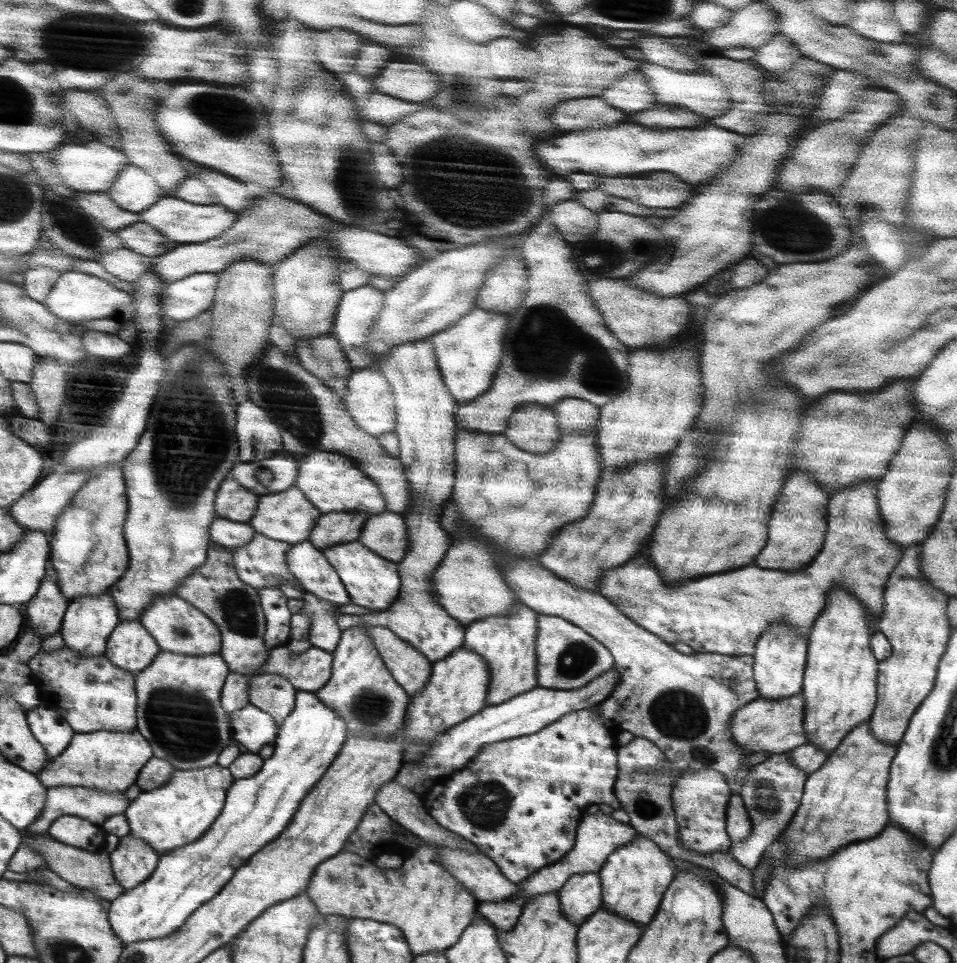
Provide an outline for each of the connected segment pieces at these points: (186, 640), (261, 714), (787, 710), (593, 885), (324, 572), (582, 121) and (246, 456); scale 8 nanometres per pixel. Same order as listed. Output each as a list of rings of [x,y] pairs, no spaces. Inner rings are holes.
[[[178,594],[162,595],[152,603],[146,613],[141,614],[140,621],[157,638],[163,651],[178,652],[192,656],[210,656],[222,654],[224,636],[217,622],[212,617]]]
[[[248,703],[231,716],[234,739],[242,743],[250,753],[258,753],[262,747],[274,743],[280,734],[280,725],[261,708]]]
[[[800,693],[785,699],[756,699],[746,704],[740,711],[733,715],[732,727],[733,739],[738,747],[742,747],[747,753],[768,752],[785,753],[794,751],[795,748],[809,743],[809,735],[806,736],[805,728],[805,697]]]
[[[599,871],[574,874],[558,894],[562,912],[577,925],[604,906],[604,885]]]
[[[309,540],[292,546],[287,561],[294,578],[304,586],[304,590],[324,600],[333,601],[338,606],[352,602],[337,570],[322,550],[310,544]]]
[[[584,97],[560,101],[550,114],[550,122],[563,132],[610,127],[624,120],[628,112],[606,104],[600,97]]]
[[[252,402],[240,406],[237,430],[241,440],[241,458],[238,464],[248,461],[263,461],[284,448],[282,430],[262,408]]]

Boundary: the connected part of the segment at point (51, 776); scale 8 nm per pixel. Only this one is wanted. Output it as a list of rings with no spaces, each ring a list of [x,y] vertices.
[[[137,729],[132,732],[100,731],[77,733],[73,743],[38,776],[48,788],[70,785],[96,787],[110,793],[127,791],[137,784],[146,764],[155,758],[150,741]]]

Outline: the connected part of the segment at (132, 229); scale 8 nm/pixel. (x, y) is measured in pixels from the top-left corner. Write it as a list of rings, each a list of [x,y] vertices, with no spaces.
[[[140,222],[117,231],[118,236],[126,242],[126,247],[145,254],[146,256],[159,257],[180,246],[180,243],[168,238],[152,224]]]

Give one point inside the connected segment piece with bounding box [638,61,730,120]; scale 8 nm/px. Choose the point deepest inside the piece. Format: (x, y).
(699, 91)

